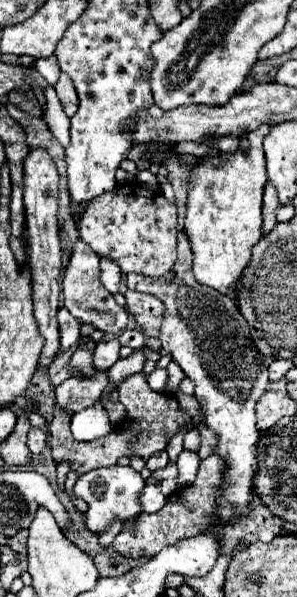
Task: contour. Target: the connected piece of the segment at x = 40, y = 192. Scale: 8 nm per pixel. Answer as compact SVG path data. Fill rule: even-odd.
M33 149L25 161L25 209L27 209L27 235L29 235L29 269L33 279L33 313L41 337L45 339L43 351L39 355L39 369L49 367L49 363L59 353L59 273L61 273L61 245L57 231L57 169L45 149Z

